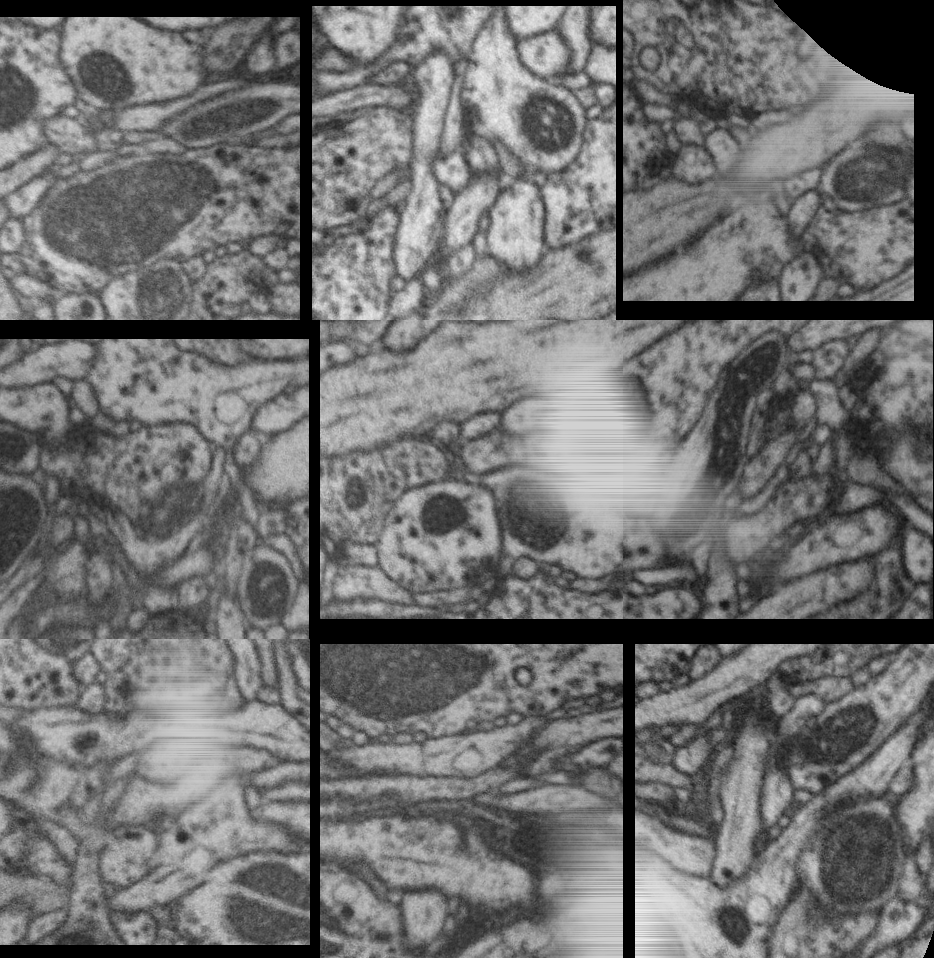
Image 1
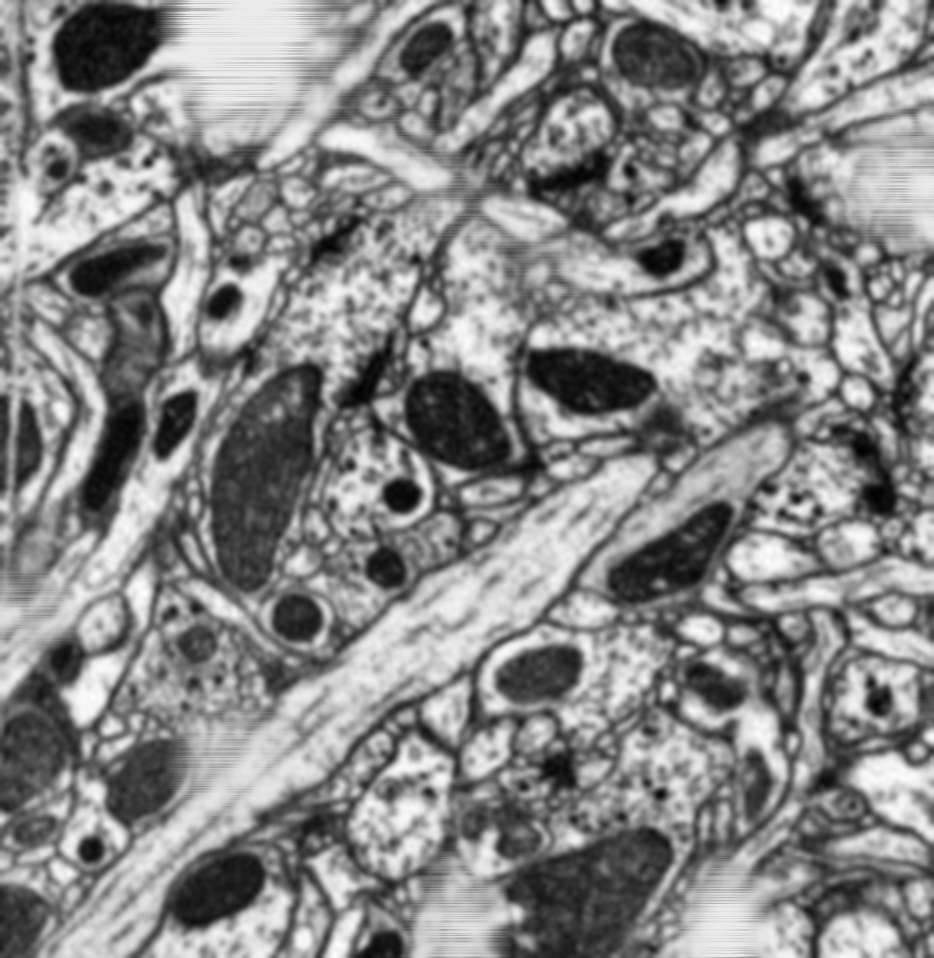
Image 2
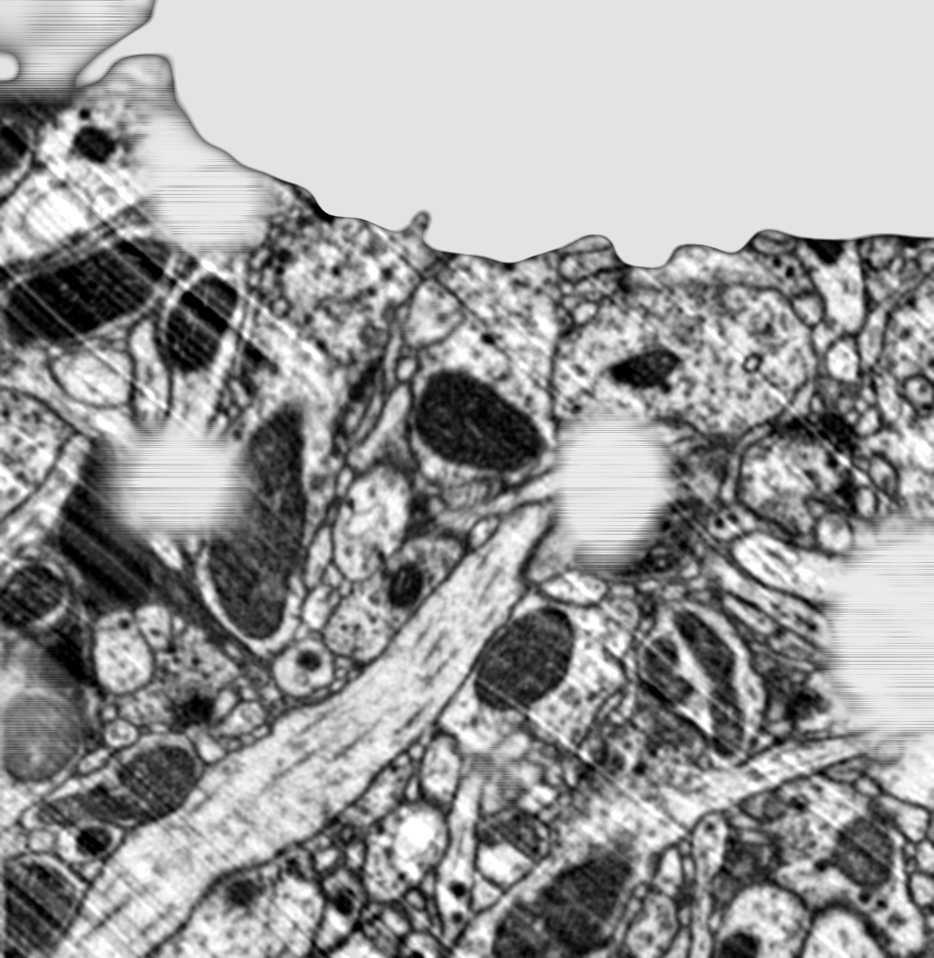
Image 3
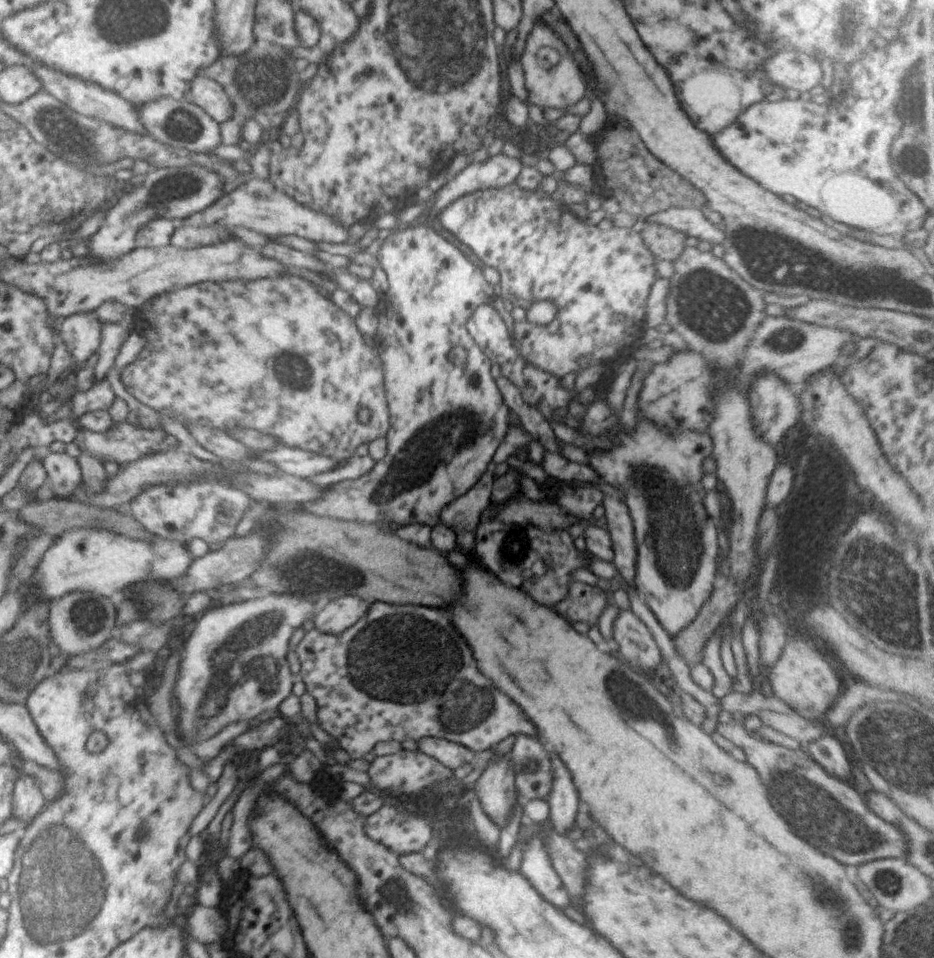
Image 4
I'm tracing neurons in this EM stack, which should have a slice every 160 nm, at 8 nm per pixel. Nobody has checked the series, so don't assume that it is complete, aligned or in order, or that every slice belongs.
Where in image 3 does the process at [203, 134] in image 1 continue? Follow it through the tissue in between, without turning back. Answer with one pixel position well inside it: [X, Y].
[696, 667]

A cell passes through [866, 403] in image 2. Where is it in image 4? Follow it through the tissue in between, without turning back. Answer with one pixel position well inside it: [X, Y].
[81, 333]

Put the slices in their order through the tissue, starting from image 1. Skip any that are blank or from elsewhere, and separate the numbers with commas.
1, 2, 3, 4

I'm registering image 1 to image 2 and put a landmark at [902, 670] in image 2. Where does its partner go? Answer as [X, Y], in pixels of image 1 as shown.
[471, 19]

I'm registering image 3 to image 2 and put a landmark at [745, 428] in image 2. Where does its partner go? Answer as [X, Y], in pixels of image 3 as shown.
[736, 409]

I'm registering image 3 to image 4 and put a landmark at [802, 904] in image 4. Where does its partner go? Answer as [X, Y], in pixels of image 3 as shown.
[163, 869]

